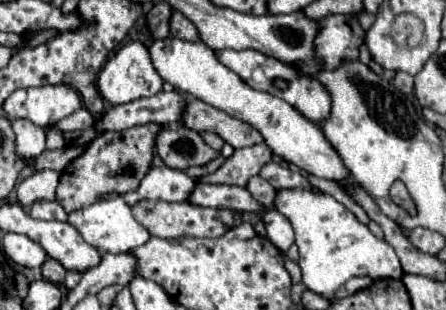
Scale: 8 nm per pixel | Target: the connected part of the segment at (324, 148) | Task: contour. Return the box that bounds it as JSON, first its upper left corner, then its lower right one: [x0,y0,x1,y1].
[149,36,349,184]

